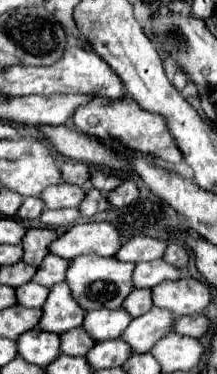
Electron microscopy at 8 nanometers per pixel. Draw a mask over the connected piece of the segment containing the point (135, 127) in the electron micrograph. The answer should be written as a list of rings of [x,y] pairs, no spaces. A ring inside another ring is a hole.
[[[123,96],[117,100],[94,98],[75,112],[73,122],[75,122],[75,128],[85,134],[97,136],[101,140],[119,140],[125,146],[139,150],[141,154],[155,154],[155,158],[163,158],[163,162],[171,162],[171,166],[177,166],[183,162],[183,154],[175,146],[173,136],[169,134],[167,120],[161,114],[143,110],[137,104],[137,100],[133,100],[131,96]]]

